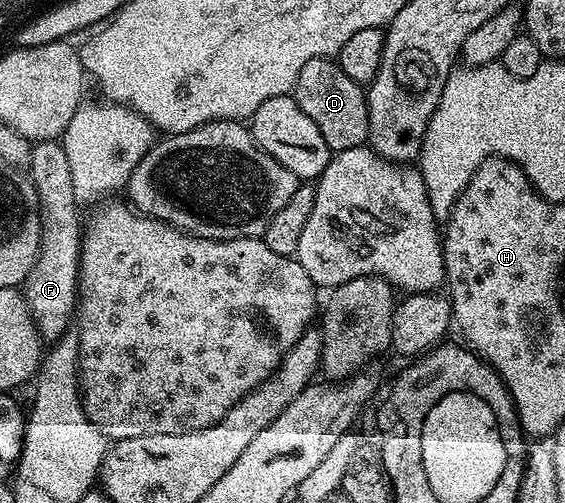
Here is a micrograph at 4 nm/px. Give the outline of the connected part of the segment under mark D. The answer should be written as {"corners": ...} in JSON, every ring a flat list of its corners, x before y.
{"corners":[[331,58,306,61,298,73,294,88,297,105,318,125,329,151,345,151,365,146,368,142,368,98,361,84,342,73,339,62]]}

